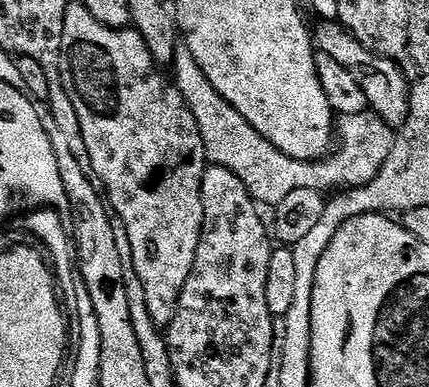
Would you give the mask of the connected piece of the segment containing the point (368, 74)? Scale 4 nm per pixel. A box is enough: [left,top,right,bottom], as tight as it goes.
[313,20,411,127]

